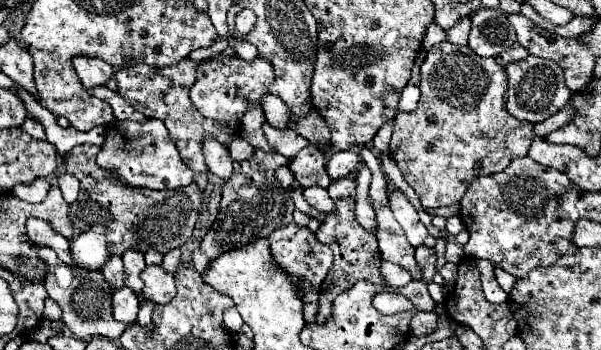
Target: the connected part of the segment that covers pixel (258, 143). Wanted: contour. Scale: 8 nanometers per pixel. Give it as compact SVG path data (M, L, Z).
M261 108L247 110L245 116L243 116L243 128L241 128L241 132L243 132L245 140L247 140L251 146L261 148L261 150L265 150L265 152L273 152L271 146L269 146L267 140L265 140L263 130L261 130L263 122L265 122L265 116L263 116L263 110L261 110Z

